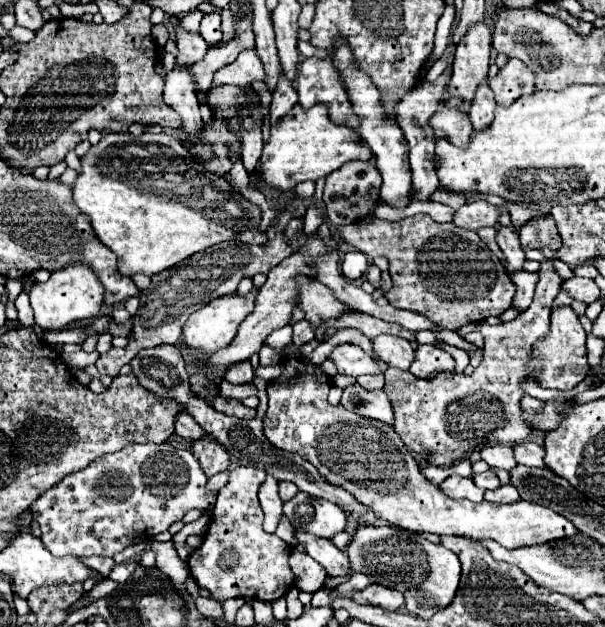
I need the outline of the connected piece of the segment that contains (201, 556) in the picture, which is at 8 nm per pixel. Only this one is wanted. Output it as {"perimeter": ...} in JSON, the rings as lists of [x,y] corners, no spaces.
{"perimeter":[[[245,466],[231,472],[229,484],[219,490],[209,532],[205,534],[203,544],[189,558],[193,578],[211,594],[213,600],[223,602],[243,596],[273,602],[285,596],[295,582],[287,562],[291,546],[275,534],[267,534],[263,530],[263,510],[257,500],[257,490],[265,476],[265,470]]]}

